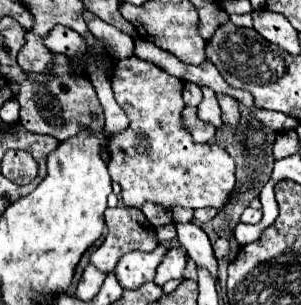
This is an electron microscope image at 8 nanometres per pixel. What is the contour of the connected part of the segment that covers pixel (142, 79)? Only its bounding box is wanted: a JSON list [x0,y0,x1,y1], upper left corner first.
[110,56,236,208]

